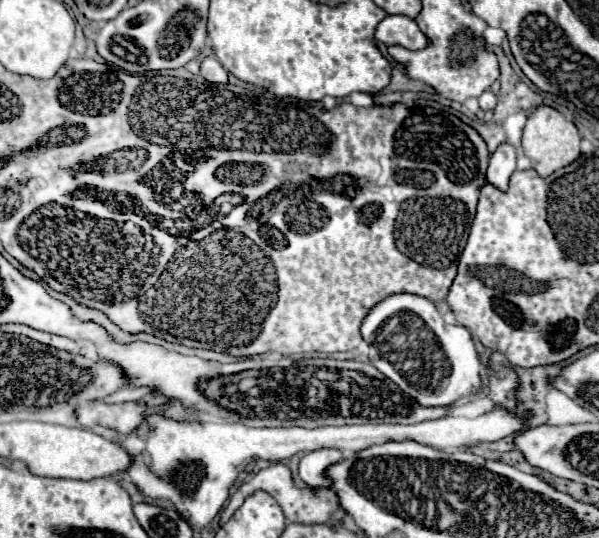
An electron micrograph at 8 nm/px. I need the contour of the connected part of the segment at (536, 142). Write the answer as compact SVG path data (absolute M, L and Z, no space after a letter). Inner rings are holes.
M536 107L534 115L528 117L524 133L522 133L522 149L524 155L532 161L532 169L540 177L548 177L554 171L570 165L576 161L582 151L580 151L580 133L572 121L568 121L562 113L558 113L552 107Z

